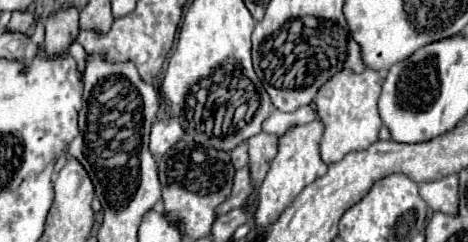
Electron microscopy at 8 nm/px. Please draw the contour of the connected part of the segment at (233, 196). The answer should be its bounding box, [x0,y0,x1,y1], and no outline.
[216,167,252,215]

